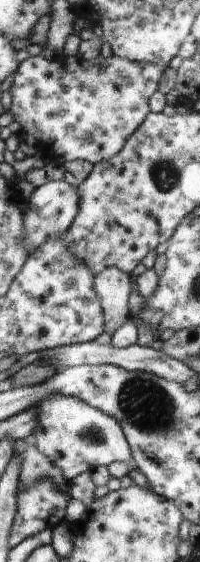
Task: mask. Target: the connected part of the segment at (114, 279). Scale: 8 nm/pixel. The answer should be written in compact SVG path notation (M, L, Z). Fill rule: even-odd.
M110 266L93 277L104 315L103 330L110 334L130 320L128 298L132 292L132 280L132 275Z

